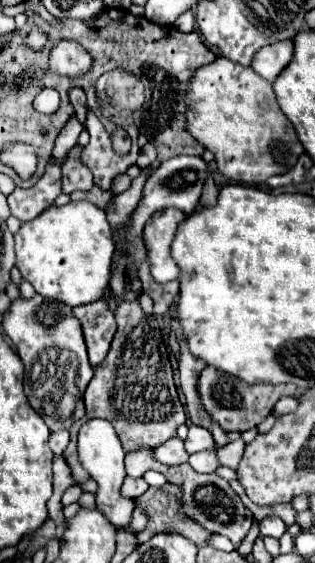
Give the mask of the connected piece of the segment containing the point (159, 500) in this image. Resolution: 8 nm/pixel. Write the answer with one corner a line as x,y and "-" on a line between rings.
165,484
163,488
149,488
143,496
135,498
137,506
143,506
149,522
143,532
137,534
139,544
149,542
159,532
179,532
197,546
205,544
211,532
201,528
197,522
187,518
181,510
183,490
175,484

